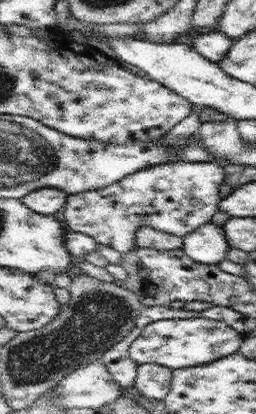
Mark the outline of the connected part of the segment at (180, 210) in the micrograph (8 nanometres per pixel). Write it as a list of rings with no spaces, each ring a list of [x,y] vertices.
[[[179,161],[157,165],[147,170],[139,171],[121,182],[106,188],[85,191],[80,194],[70,194],[64,215],[71,231],[85,233],[95,237],[99,244],[109,245],[121,253],[129,253],[138,248],[137,234],[146,226],[165,231],[183,238],[198,231],[214,221],[214,217],[222,207],[223,195],[221,187],[227,180],[226,164],[221,162],[193,163]]]

